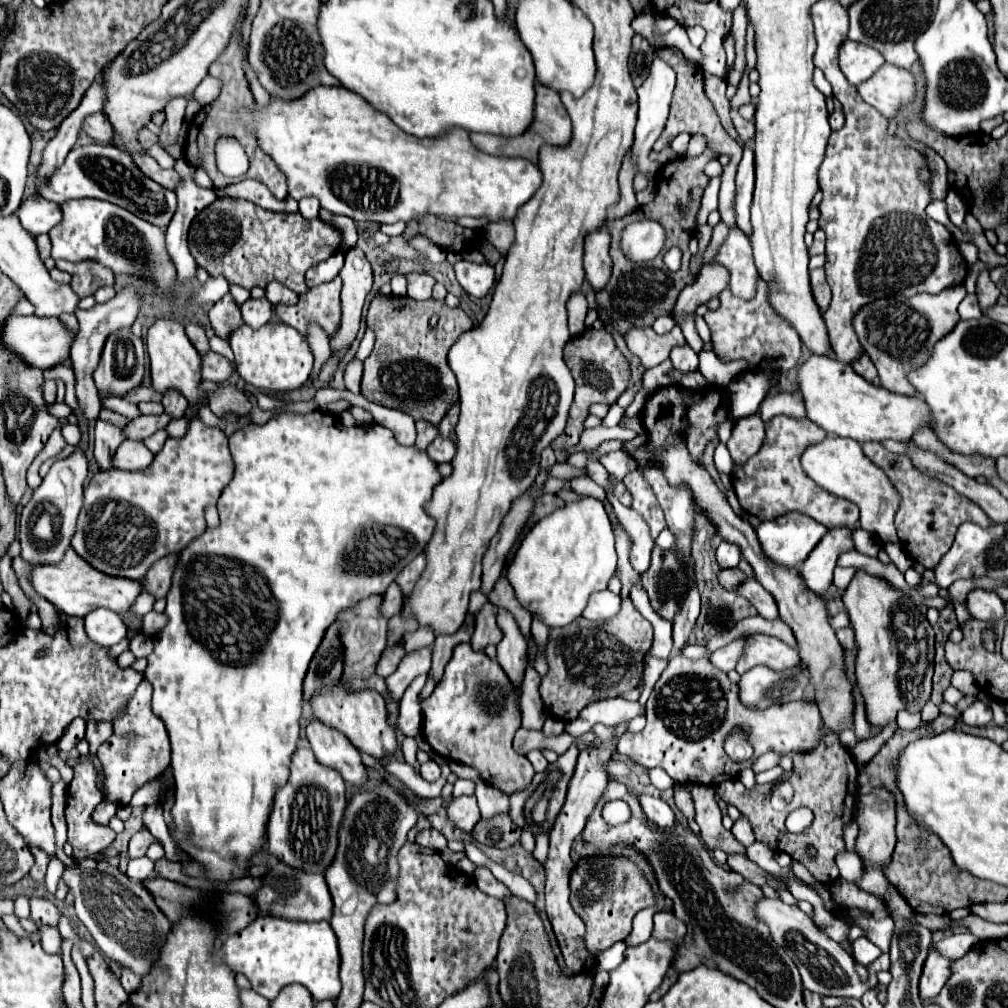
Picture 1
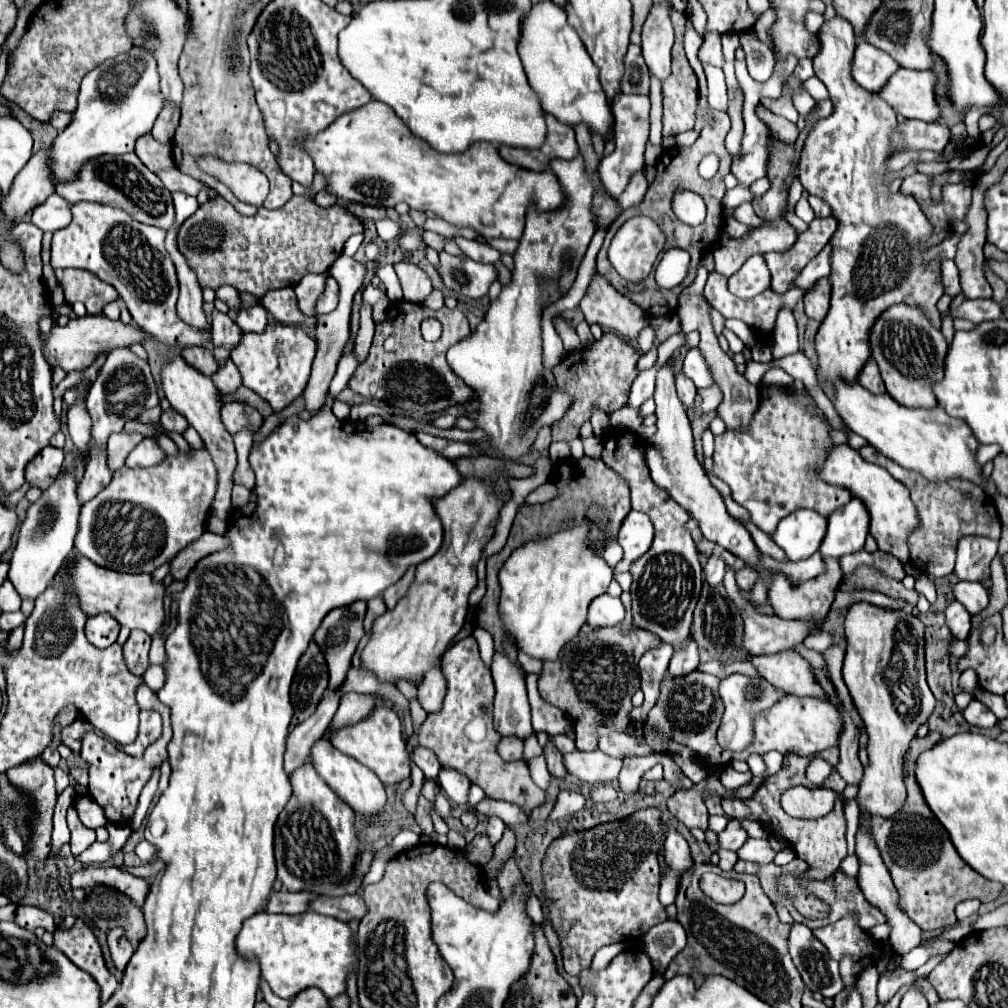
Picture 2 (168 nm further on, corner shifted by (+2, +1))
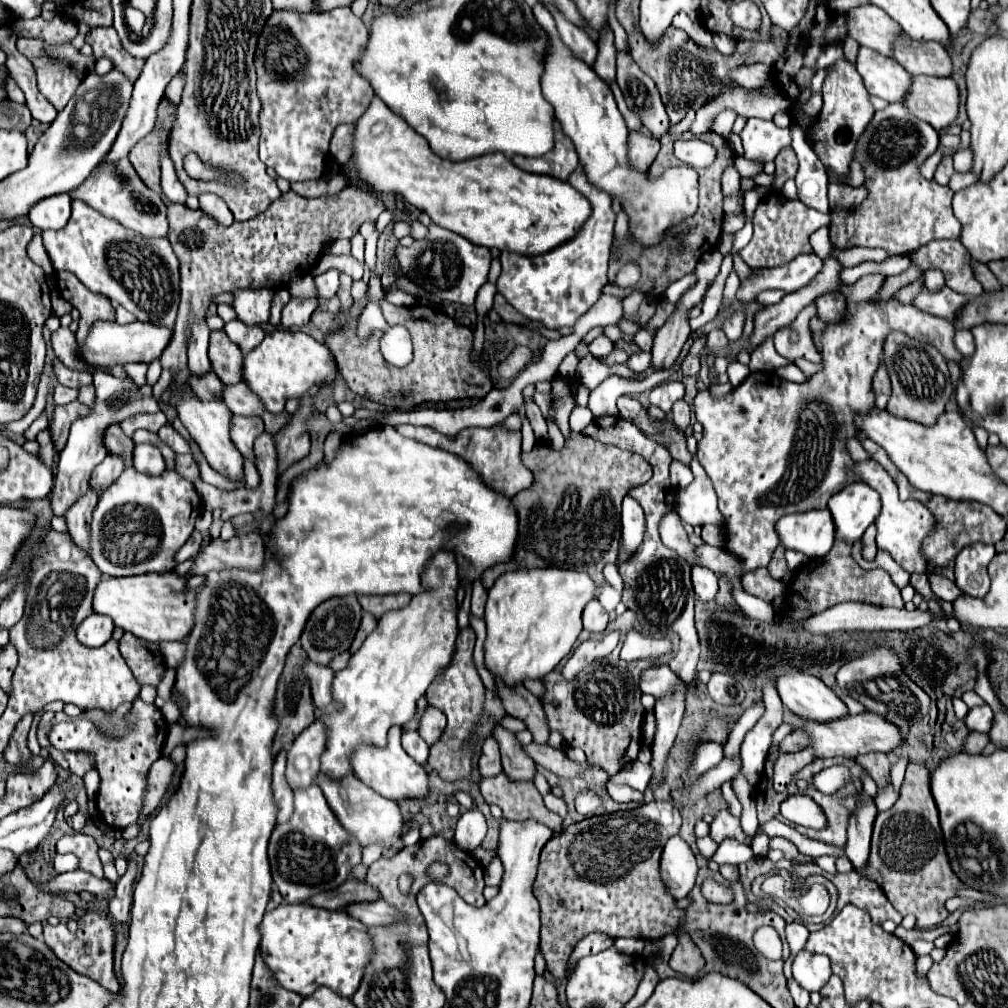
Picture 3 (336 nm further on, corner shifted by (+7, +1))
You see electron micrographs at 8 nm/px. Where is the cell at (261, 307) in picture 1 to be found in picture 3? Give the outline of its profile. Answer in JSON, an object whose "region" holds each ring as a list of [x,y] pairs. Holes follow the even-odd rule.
{"region":[[[233,319],[229,321],[225,327],[225,333],[227,337],[239,345],[239,349],[243,353],[249,353],[253,347],[257,347],[257,343],[261,343],[261,339],[265,337],[263,329],[261,327],[251,327],[251,325],[245,325],[241,319]]]}

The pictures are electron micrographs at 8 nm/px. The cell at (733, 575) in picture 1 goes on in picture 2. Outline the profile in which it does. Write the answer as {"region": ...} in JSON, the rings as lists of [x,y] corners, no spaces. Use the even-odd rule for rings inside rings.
{"region":[[[744,565],[742,569],[736,569],[736,583],[738,583],[740,591],[748,593],[756,583],[756,573],[748,565]]]}

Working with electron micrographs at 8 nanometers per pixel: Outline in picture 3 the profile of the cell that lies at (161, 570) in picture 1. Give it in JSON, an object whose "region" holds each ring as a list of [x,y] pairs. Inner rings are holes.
{"region":[[[249,533],[243,537],[233,537],[229,541],[211,541],[195,559],[193,571],[197,575],[207,575],[209,571],[221,569],[247,569],[261,571],[265,565],[265,543],[259,533]]]}

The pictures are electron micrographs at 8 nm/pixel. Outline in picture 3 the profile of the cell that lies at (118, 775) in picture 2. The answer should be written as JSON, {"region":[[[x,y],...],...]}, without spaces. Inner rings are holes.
{"region":[[[141,699],[133,701],[133,709],[137,711],[137,723],[133,723],[131,733],[119,739],[113,739],[101,733],[93,721],[75,719],[67,723],[55,723],[49,729],[49,743],[59,751],[87,751],[95,757],[97,771],[101,775],[101,787],[97,793],[97,809],[105,823],[117,831],[133,825],[141,813],[145,789],[147,789],[147,773],[149,767],[161,757],[161,749],[167,737],[167,723],[161,711],[155,705],[145,705]]]}

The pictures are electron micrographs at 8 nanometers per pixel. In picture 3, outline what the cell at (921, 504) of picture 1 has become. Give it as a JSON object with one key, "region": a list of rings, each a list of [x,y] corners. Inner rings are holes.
{"region":[[[865,439],[863,441],[863,447],[867,449],[867,453],[871,455],[871,459],[875,459],[877,463],[881,463],[885,467],[885,471],[895,479],[897,487],[899,487],[899,495],[905,497],[905,499],[917,499],[921,501],[933,515],[935,515],[935,521],[937,521],[937,527],[935,531],[923,541],[923,553],[927,555],[929,559],[929,565],[939,569],[943,565],[949,565],[951,559],[957,557],[957,553],[965,547],[965,545],[971,545],[971,543],[987,543],[987,545],[995,545],[997,541],[1003,539],[1005,535],[1005,525],[1007,521],[997,515],[991,507],[987,505],[981,505],[981,503],[969,503],[969,501],[951,501],[947,497],[941,497],[941,495],[931,495],[931,493],[925,493],[925,491],[919,491],[915,489],[907,477],[893,465],[893,461],[887,457],[885,449],[879,447],[877,443],[873,443],[871,439]]]}

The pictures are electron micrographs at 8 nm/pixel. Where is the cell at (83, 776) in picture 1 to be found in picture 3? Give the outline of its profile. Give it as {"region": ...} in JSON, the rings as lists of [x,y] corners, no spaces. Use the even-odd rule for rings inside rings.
{"region":[[[73,833],[65,835],[57,841],[57,853],[73,853],[79,859],[77,869],[87,871],[99,879],[103,879],[103,865],[97,855],[97,843],[93,837],[85,833]]]}

